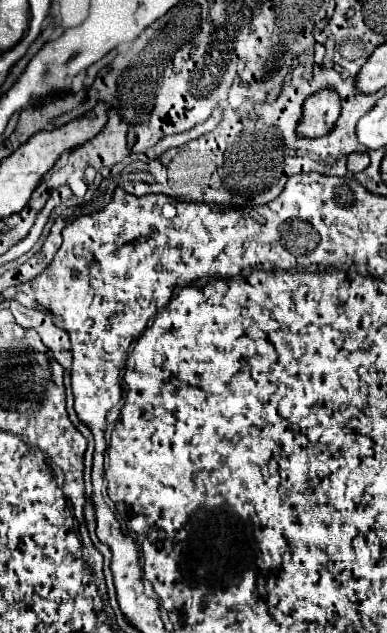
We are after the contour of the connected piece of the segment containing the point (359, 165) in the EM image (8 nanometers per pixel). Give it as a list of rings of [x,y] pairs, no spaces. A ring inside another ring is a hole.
[[[354,152],[348,156],[348,172],[352,174],[366,170],[368,164],[370,164],[370,156],[366,152]]]

